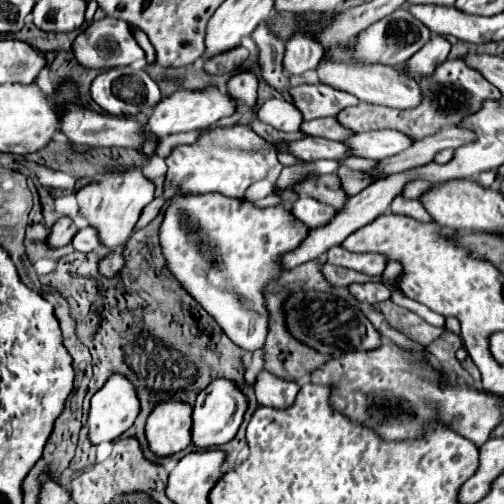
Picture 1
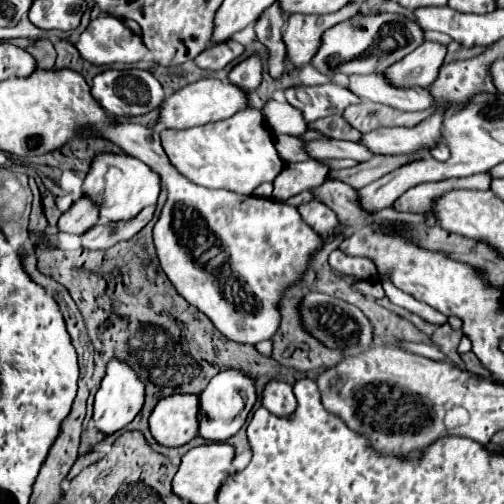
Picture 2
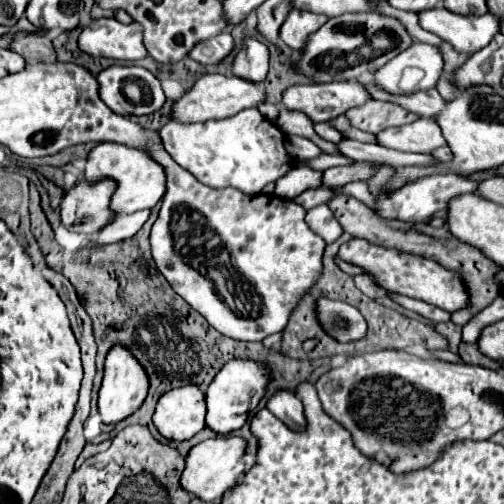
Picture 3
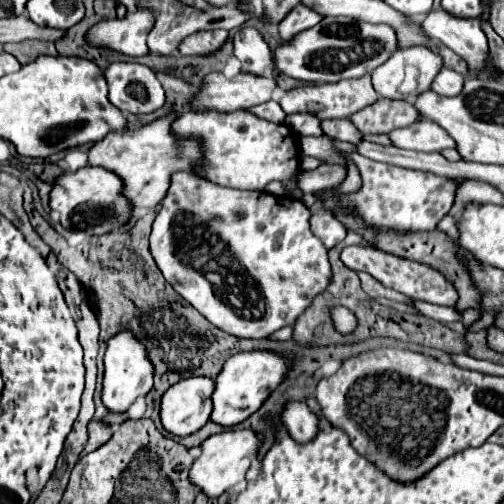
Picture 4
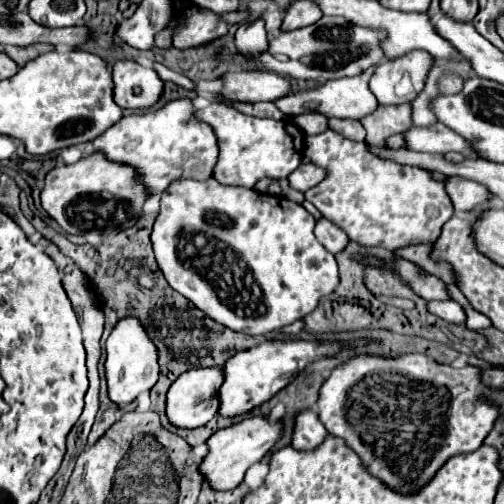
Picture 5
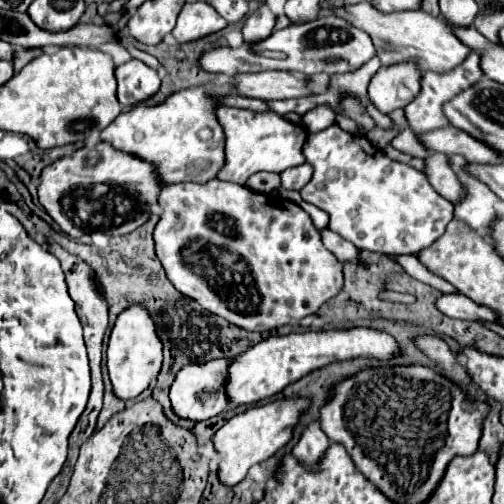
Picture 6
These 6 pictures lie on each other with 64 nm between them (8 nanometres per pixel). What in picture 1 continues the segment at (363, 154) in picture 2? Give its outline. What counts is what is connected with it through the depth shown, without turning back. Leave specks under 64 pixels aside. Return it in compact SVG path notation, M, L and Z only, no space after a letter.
M314 136L286 142L284 150L302 162L314 162L314 160L322 160L322 158L342 160L344 156L348 156L348 146L344 142L334 142L334 140L326 140L326 138L314 138Z

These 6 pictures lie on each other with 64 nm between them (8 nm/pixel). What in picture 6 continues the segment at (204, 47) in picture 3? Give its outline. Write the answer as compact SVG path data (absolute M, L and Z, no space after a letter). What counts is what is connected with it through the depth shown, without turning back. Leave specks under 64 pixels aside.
M204 2L184 4L176 28L172 30L172 36L178 44L186 44L198 38L206 38L214 32L220 32L226 26L228 22L222 16L218 16L210 4Z

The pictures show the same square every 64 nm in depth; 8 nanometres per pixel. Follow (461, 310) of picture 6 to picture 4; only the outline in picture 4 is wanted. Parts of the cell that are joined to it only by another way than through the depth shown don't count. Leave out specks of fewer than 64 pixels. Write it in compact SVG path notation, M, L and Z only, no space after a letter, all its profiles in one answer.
M412 300L412 306L420 312L420 314L424 314L424 316L428 316L428 318L432 318L432 320L438 320L438 322L456 322L456 320L460 320L460 314L454 310L454 308L446 308L446 306L436 306L436 304L430 304L430 302L420 302L420 300Z

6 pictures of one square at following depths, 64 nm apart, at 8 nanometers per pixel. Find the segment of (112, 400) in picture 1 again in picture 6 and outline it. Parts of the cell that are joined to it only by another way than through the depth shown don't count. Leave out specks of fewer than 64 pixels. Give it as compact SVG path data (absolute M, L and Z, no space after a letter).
M130 306L116 318L106 354L108 354L108 362L106 362L108 376L112 382L114 394L120 400L138 398L158 376L162 366L162 342L156 334L156 326L150 314L142 306Z

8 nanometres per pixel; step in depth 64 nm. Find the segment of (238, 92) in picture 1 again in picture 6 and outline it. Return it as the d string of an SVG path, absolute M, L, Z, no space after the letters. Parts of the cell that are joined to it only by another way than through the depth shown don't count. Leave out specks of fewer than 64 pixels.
M262 6L258 12L254 12L242 26L242 38L246 44L256 44L256 40L266 40L272 34L276 16L268 12L266 6Z

